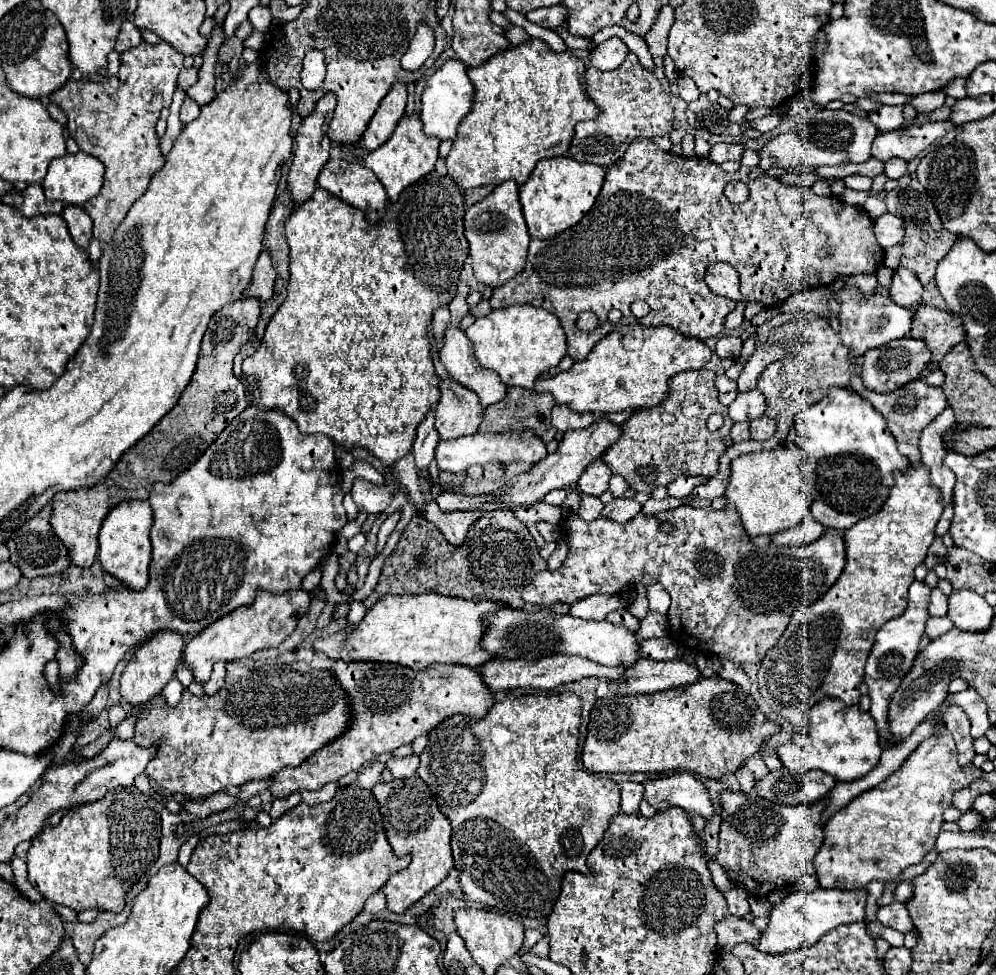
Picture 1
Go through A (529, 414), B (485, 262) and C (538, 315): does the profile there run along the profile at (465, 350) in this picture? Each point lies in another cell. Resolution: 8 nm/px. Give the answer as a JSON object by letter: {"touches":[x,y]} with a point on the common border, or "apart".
{"A":{"touches":[498,401]},"B":"apart","C":{"touches":[479,362]}}

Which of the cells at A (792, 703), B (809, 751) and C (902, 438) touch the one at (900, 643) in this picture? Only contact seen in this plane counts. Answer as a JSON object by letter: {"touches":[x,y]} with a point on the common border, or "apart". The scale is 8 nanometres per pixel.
{"A":{"touches":[883,625]},"B":{"touches":[876,725]},"C":"apart"}

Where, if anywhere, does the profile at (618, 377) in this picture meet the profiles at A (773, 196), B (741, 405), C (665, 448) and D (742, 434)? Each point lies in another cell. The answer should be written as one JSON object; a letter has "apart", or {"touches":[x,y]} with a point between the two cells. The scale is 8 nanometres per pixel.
{"A":{"touches":[643,325]},"B":"apart","C":{"touches":[671,387]},"D":"apart"}

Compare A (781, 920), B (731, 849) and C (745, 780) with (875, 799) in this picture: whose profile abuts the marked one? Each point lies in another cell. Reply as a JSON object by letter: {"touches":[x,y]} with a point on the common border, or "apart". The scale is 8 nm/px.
{"A":{"touches":[841,888]},"B":{"touches":[819,849]},"C":"apart"}

